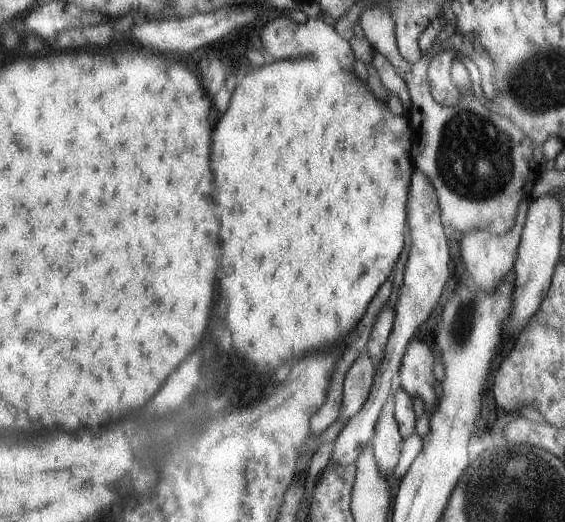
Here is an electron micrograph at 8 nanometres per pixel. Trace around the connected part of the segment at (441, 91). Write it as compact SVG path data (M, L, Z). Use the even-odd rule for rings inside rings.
M448 47L434 55L428 63L428 73L426 73L426 79L428 79L428 87L430 87L430 95L432 99L438 103L438 105L454 105L458 101L458 87L452 85L448 73L450 73L450 65L452 61L456 59L456 53L458 51L450 51Z

